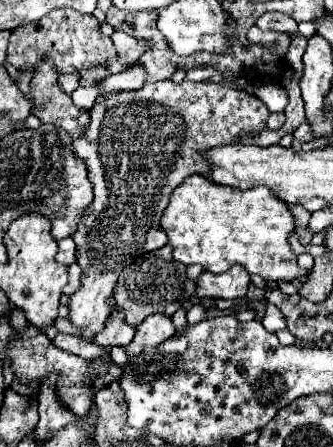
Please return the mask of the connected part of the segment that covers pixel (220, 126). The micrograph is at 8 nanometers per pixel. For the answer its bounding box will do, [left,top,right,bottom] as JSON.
[67,80,269,342]

